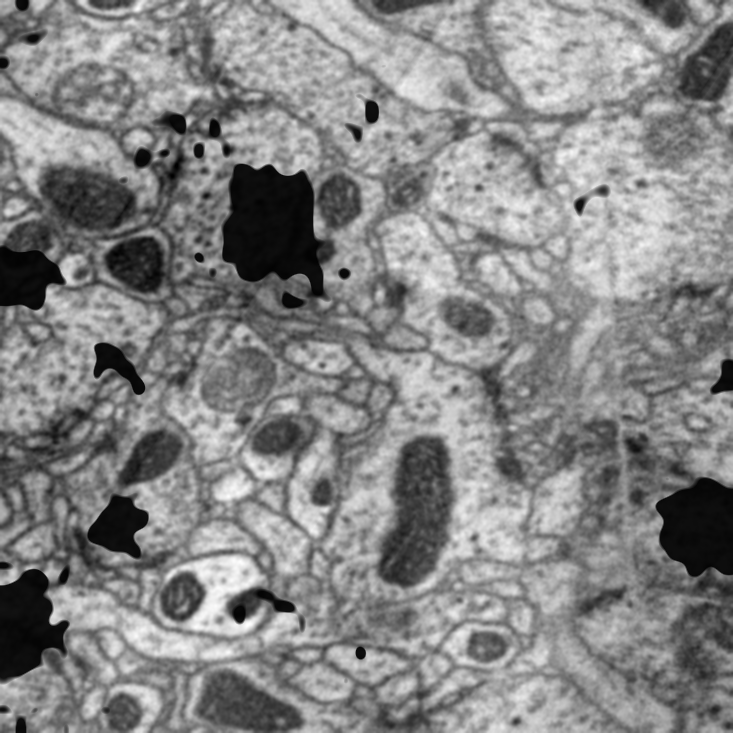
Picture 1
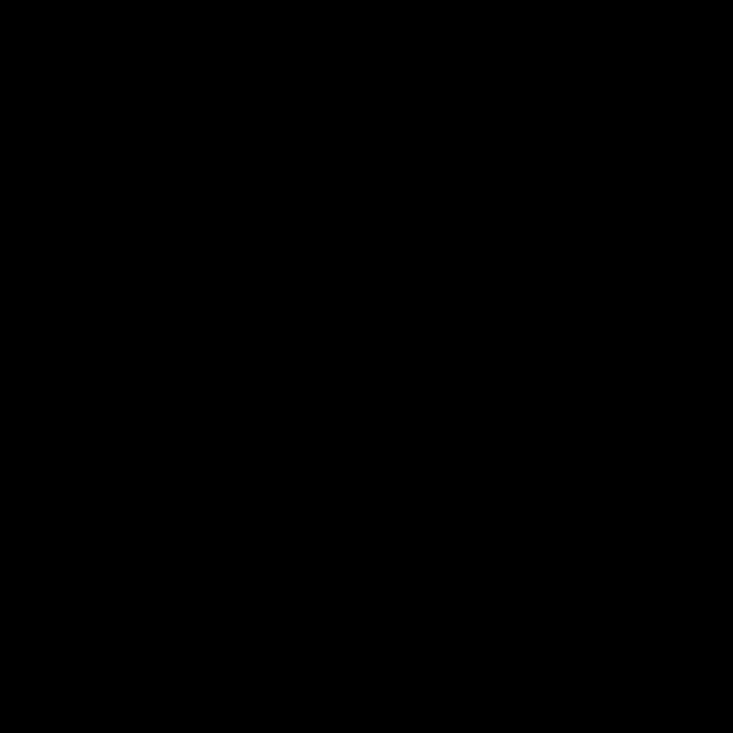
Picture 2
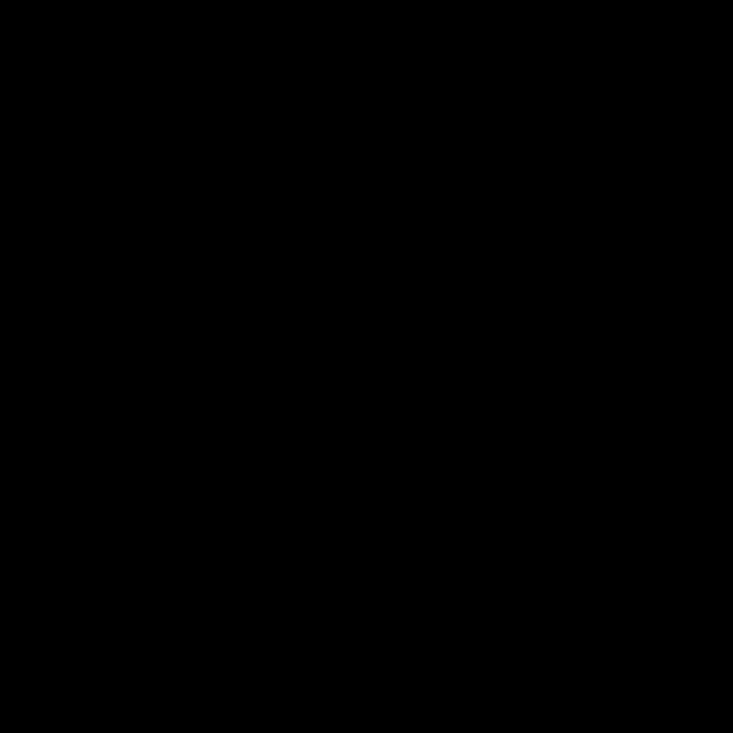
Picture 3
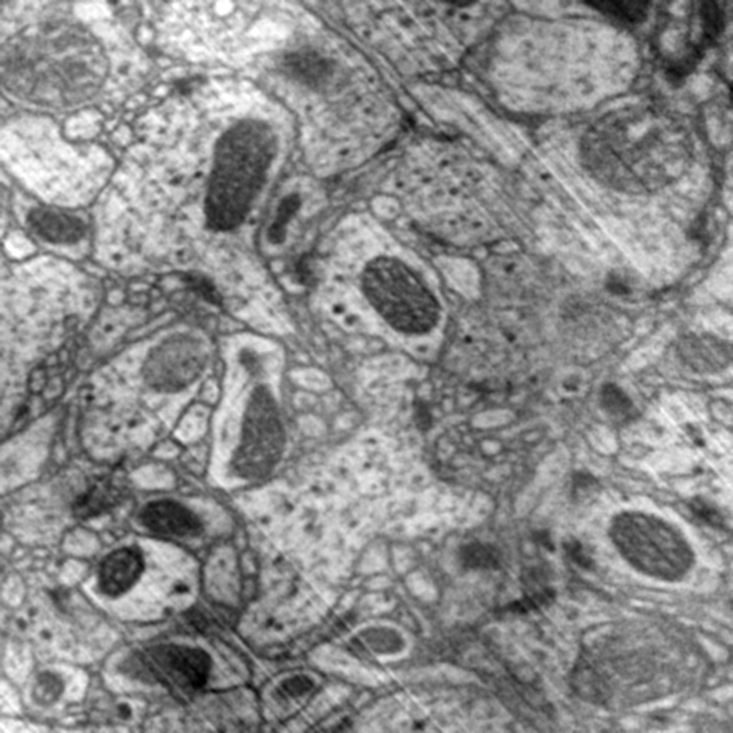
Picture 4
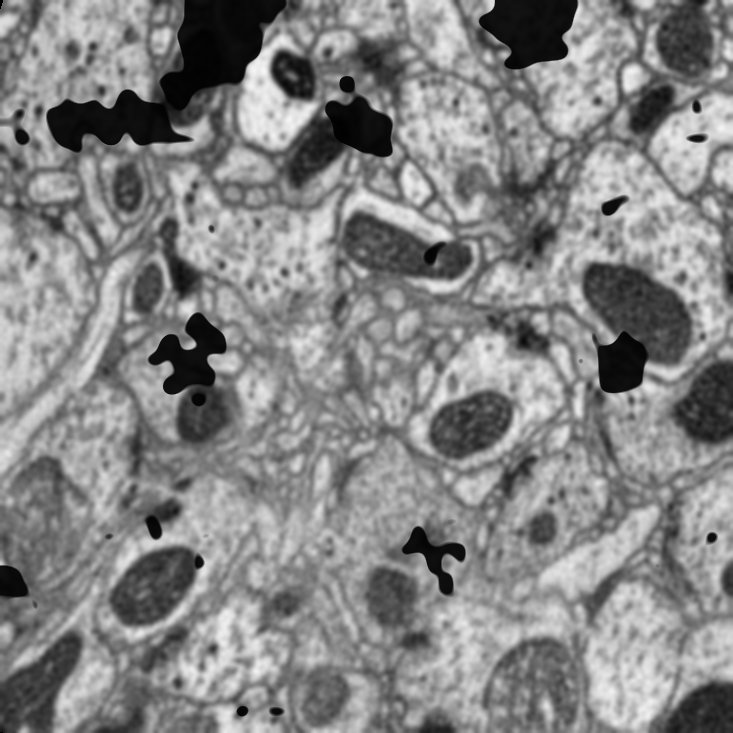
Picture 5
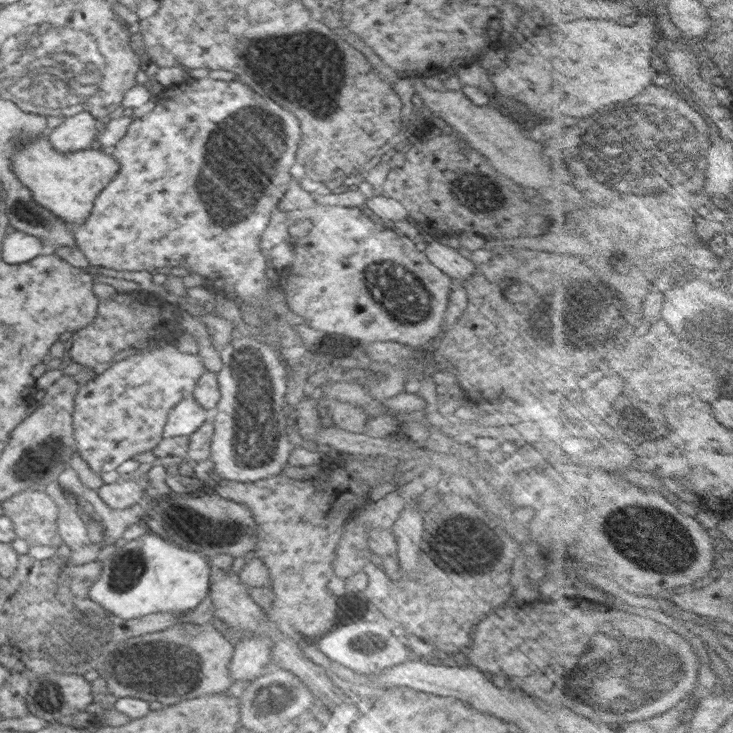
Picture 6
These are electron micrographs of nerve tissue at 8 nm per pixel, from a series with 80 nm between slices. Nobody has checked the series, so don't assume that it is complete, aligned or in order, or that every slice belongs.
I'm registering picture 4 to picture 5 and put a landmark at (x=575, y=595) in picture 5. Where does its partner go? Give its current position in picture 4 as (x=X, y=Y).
(x=528, y=140)

